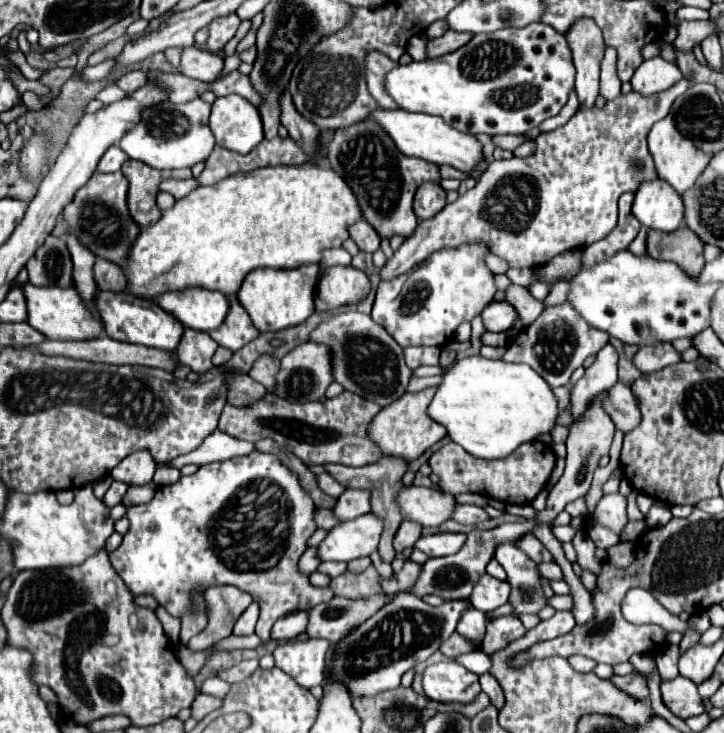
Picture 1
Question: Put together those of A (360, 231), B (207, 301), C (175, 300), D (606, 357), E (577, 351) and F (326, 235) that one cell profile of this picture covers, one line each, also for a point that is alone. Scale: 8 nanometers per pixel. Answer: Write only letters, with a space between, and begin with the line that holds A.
A
B C
D
E
F

